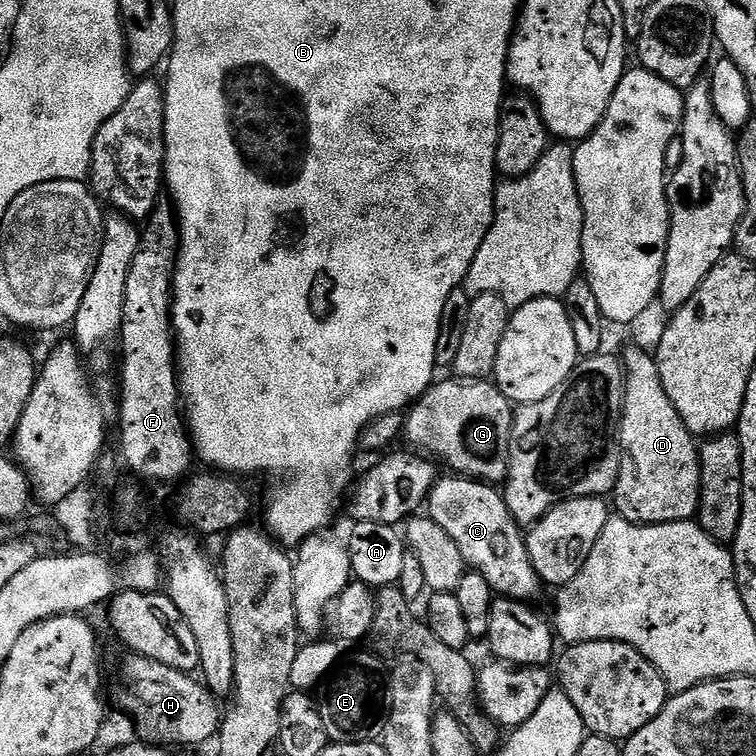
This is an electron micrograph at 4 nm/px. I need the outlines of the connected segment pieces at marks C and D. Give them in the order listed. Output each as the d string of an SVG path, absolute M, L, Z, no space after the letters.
M450 474L439 477L435 486L431 488L431 494L426 501L426 514L432 521L436 522L450 538L458 545L462 553L465 565L475 572L482 574L488 585L491 586L495 595L503 599L518 600L524 603L535 601L535 597L542 589L540 576L534 570L530 562L523 529L509 512L503 498L503 493L491 484L483 481L471 480L468 477L461 477Z
M628 348L622 355L624 365L624 412L620 416L620 451L623 463L614 493L615 511L631 524L665 524L695 517L700 505L700 454L697 437L682 422L674 402L666 398L653 353Z

